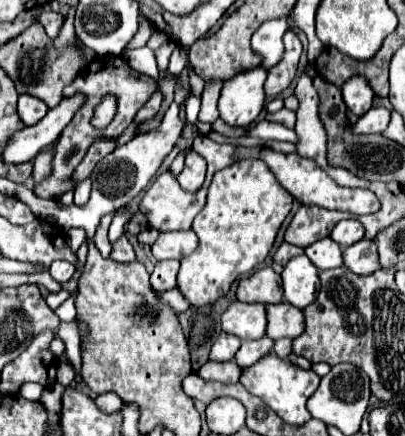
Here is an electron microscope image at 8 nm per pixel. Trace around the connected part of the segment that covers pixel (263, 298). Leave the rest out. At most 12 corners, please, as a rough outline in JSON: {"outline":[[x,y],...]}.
{"outline":[[271,267],[239,281],[237,299],[263,305],[283,301]]}

